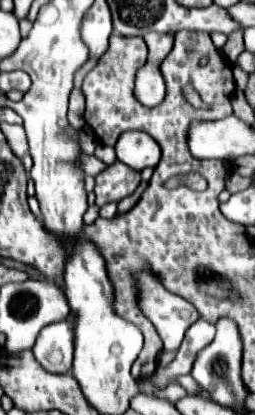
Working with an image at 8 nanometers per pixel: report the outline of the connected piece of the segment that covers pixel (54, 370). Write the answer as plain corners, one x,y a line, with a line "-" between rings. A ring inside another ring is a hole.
68,320
42,328
32,346
34,358
50,374
68,374
74,356
74,330

